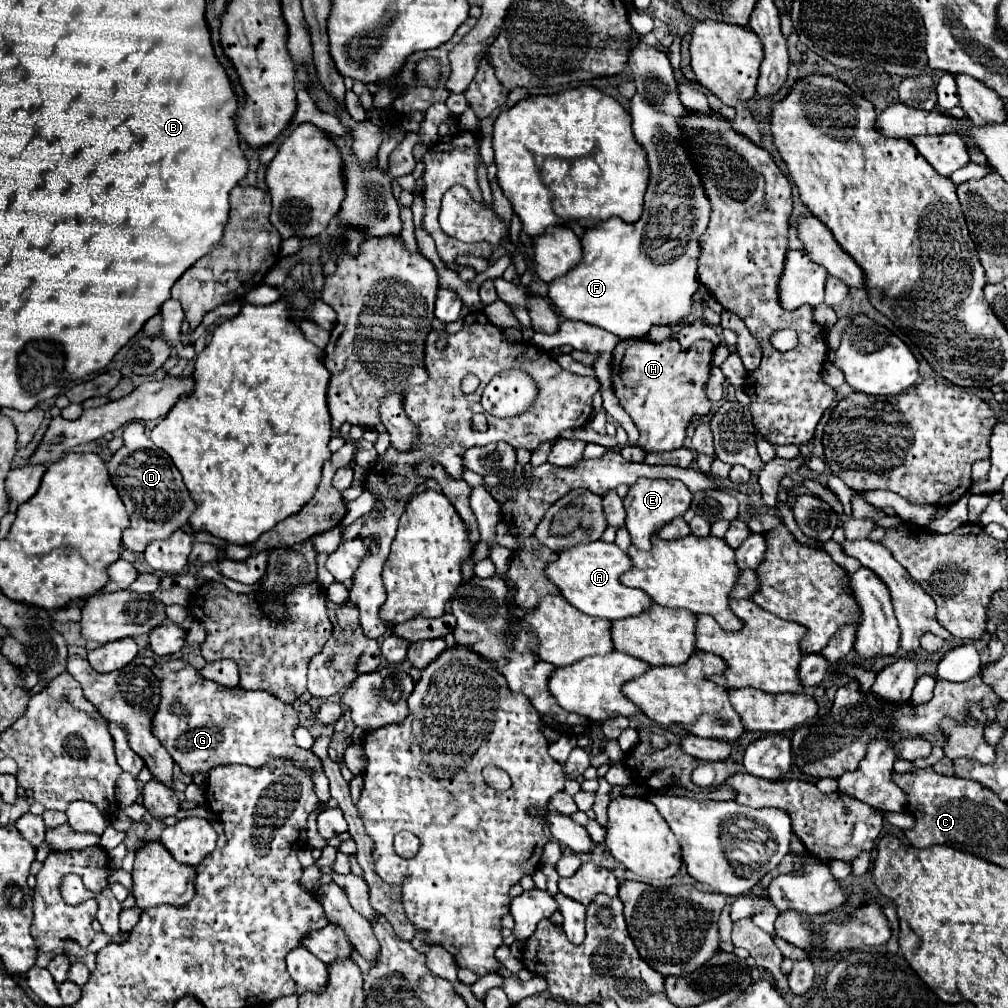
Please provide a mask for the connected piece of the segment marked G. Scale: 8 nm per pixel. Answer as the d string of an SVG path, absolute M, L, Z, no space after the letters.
M184 660L158 662L152 672L162 682L162 702L152 722L152 732L160 744L170 752L184 774L206 772L220 764L246 764L260 768L274 758L288 758L314 770L314 790L320 802L330 800L328 778L322 772L320 760L302 750L294 742L294 728L298 726L298 712L292 704L284 704L278 696L264 690L244 690L240 686L226 688L198 674L194 666Z

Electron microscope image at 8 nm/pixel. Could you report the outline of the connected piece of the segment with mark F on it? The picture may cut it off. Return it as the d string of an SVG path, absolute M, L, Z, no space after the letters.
M640 40L630 52L630 66L636 82L636 94L630 100L632 132L646 150L650 168L644 212L634 224L610 218L586 230L582 262L566 276L550 282L548 288L558 314L600 326L622 340L644 338L652 324L676 326L688 318L692 296L700 286L696 272L700 236L708 228L712 214L696 162L688 156L686 132L680 124L694 110L680 102L678 82L668 56Z

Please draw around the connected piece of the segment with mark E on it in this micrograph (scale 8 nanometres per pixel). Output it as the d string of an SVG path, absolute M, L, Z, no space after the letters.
M640 478L624 498L626 508L626 530L630 532L632 546L638 550L650 550L652 548L652 536L670 520L676 516L682 516L692 502L692 492L680 482L680 480L648 480Z

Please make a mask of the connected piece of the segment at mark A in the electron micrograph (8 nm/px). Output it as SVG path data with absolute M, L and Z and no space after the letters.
M602 540L590 544L578 544L558 552L558 560L548 564L546 576L560 588L560 594L588 616L598 616L606 620L622 620L638 616L654 604L654 600L636 590L620 584L620 576L630 570L630 556L616 544L606 544Z

